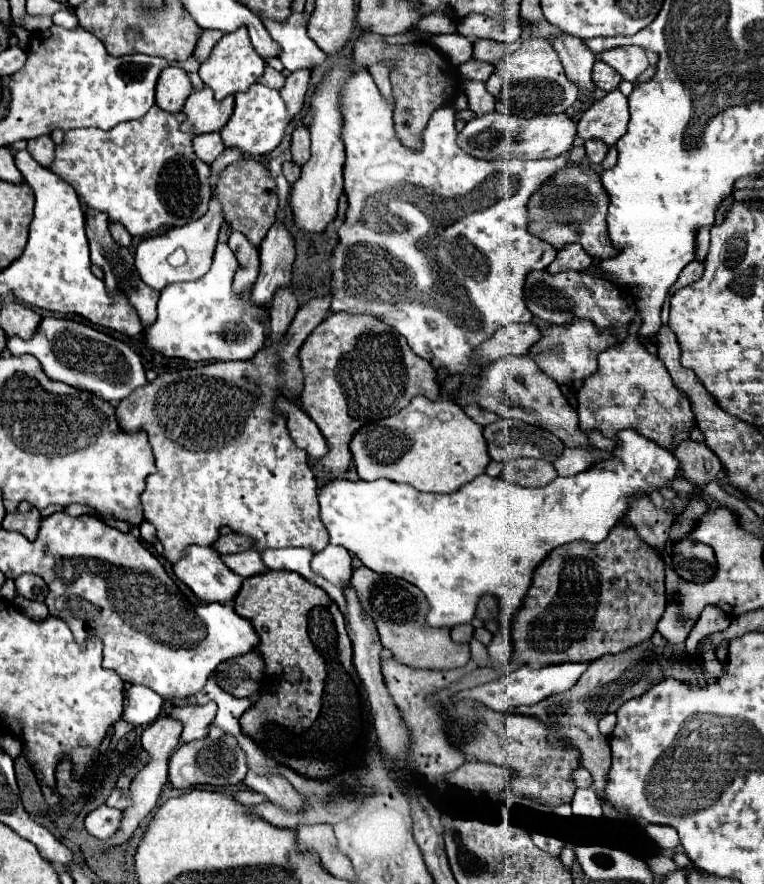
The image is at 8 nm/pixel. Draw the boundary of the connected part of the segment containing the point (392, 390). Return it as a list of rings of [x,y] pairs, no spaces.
[[[332,312],[324,322],[320,322],[310,338],[302,344],[300,352],[300,368],[304,374],[304,386],[300,392],[300,408],[316,422],[320,432],[326,438],[328,452],[326,458],[320,458],[318,464],[330,476],[342,476],[352,460],[348,444],[352,434],[366,422],[380,420],[384,416],[392,416],[406,408],[414,396],[426,396],[430,400],[440,398],[440,384],[436,368],[412,352],[402,334],[396,334],[388,324],[380,322],[376,316],[368,314],[348,314],[348,312]]]

